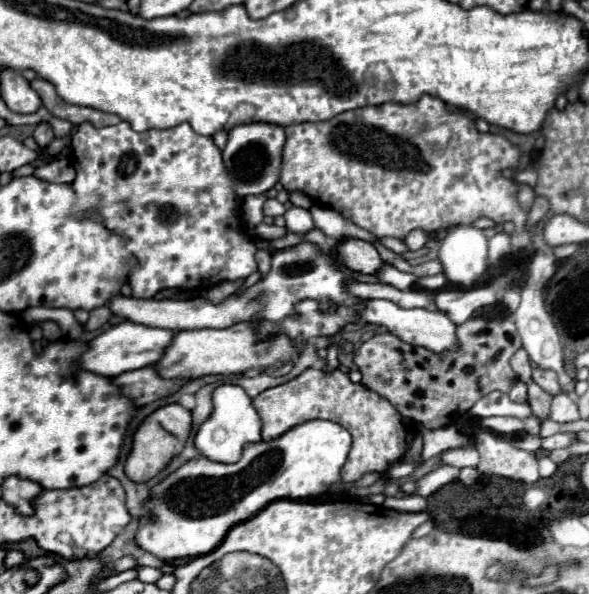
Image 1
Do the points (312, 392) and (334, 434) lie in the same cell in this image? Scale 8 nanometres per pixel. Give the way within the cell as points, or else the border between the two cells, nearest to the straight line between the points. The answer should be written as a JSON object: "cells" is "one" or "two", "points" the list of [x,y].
{"cells":"two","points":[[298,425],[309,420],[325,419],[337,422],[337,424],[343,426],[352,436],[352,448],[347,459]]}

